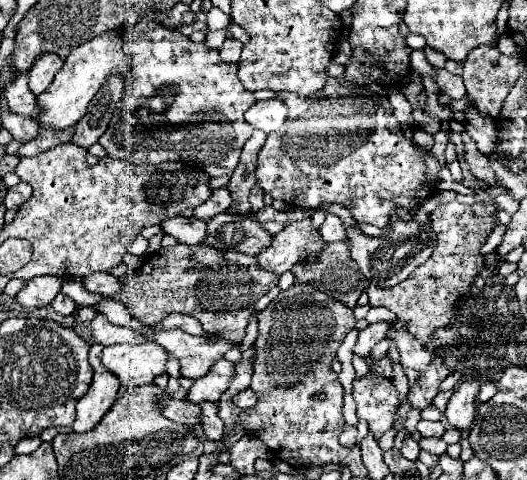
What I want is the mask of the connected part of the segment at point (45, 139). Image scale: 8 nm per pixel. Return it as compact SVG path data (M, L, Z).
M40 126L38 136L18 148L18 156L38 156L46 150L52 150L58 144L70 142L72 134L74 134L74 126L68 126L64 130L54 130L54 128L48 128L48 126Z

